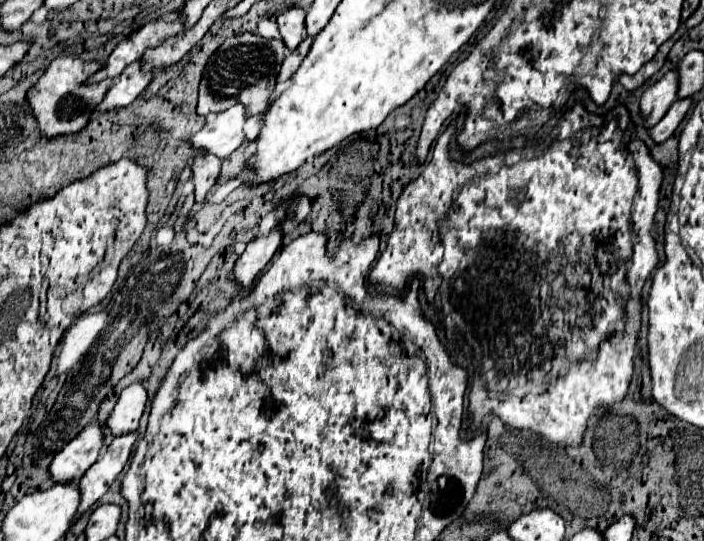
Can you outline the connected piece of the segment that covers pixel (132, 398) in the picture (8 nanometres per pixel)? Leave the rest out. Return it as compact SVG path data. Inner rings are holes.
M134 383L122 391L116 407L110 411L106 419L106 427L112 431L114 437L120 437L138 429L138 421L144 413L146 401L148 397L142 383Z

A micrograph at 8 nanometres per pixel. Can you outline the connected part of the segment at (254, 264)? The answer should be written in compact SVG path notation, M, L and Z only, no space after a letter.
M274 225L268 235L258 235L252 239L240 259L234 265L234 279L242 285L248 287L254 277L268 265L268 261L274 257L276 249L280 247L282 241L282 229L280 225Z

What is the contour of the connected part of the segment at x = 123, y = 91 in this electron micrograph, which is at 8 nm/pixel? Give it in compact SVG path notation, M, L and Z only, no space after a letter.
M140 59L134 61L132 65L128 65L120 77L114 79L110 91L106 93L104 101L100 103L98 111L108 111L114 107L126 107L130 105L138 95L142 95L142 91L148 87L148 83L152 81L152 73L142 71L142 63Z

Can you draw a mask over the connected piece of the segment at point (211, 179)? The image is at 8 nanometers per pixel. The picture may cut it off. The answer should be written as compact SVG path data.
M194 157L192 181L194 181L194 197L198 203L202 203L206 193L216 185L220 163L222 161L218 161L218 157Z

